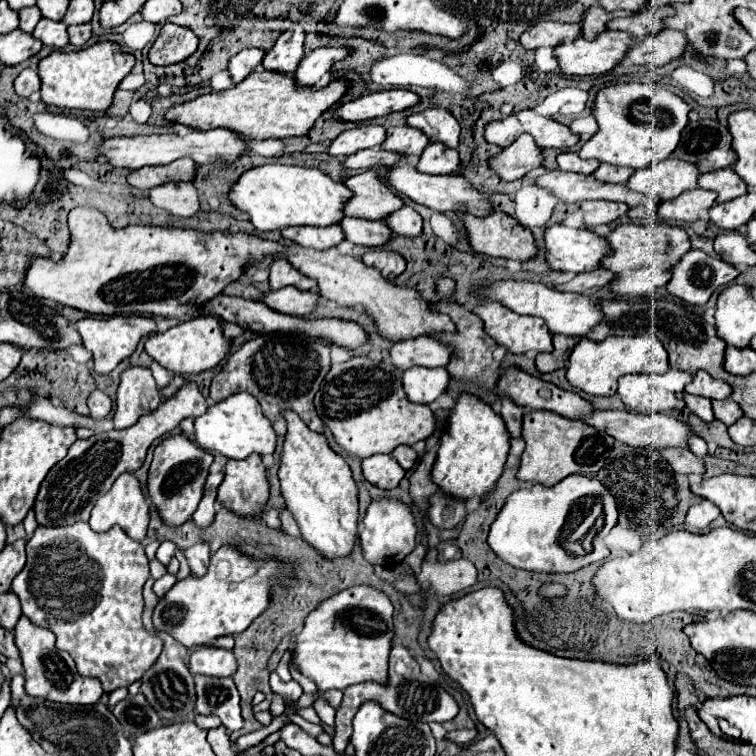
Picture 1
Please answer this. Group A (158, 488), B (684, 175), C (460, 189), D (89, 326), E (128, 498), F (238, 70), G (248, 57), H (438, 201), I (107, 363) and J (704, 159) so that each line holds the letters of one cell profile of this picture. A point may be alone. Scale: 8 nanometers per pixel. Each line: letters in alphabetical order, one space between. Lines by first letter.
A
B
C H
D I
E
F G
J

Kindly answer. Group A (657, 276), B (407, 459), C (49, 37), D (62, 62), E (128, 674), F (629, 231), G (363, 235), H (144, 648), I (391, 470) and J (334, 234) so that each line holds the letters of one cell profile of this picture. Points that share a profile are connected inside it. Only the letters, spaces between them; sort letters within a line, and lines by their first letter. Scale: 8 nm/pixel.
A F
B
C
D
E H
G
I
J

